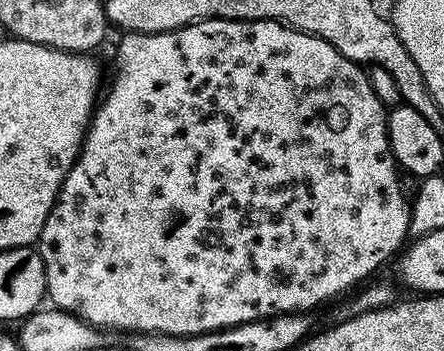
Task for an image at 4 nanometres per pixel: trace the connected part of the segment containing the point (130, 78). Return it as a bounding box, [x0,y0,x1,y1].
[39,19,411,335]

